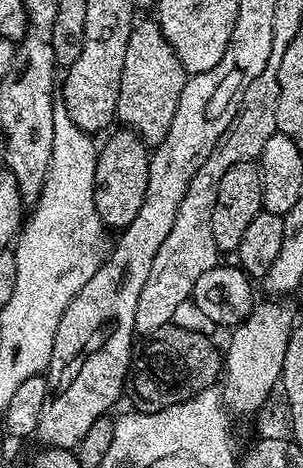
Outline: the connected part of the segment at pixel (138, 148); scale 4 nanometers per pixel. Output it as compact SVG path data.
M119 130L104 145L99 145L96 154L96 171L94 179L96 182L96 193L94 202L96 212L109 229L123 230L130 222L134 222L134 214L142 207L142 198L146 194L146 178L148 177L148 158L150 155L149 145L145 144L135 132Z

